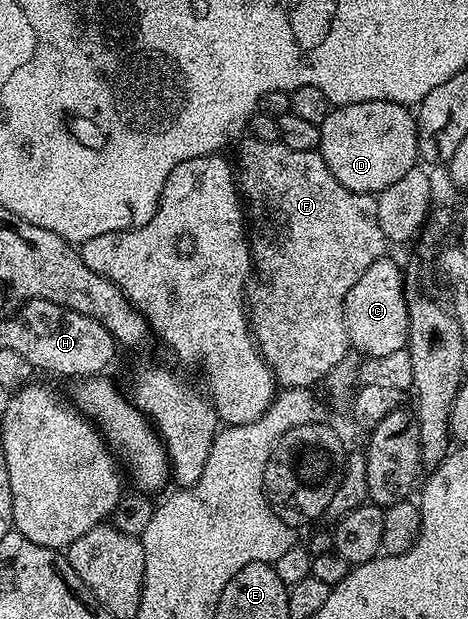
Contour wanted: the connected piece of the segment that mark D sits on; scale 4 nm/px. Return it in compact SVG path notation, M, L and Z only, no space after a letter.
M375 99L345 107L333 106L319 125L320 155L330 173L354 193L376 195L417 166L416 116L403 103Z

